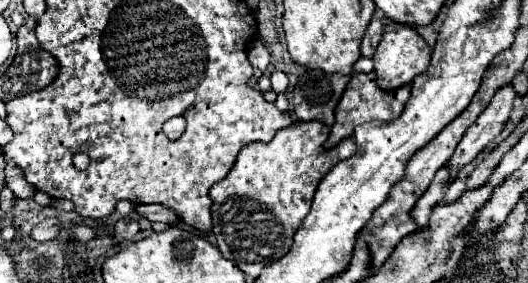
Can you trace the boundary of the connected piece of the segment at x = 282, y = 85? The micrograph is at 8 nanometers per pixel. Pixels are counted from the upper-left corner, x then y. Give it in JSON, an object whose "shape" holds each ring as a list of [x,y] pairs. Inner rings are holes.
{"shape":[[[275,68],[275,70],[271,72],[271,88],[273,88],[275,92],[285,92],[285,90],[287,90],[287,84],[289,84],[287,74]]]}

